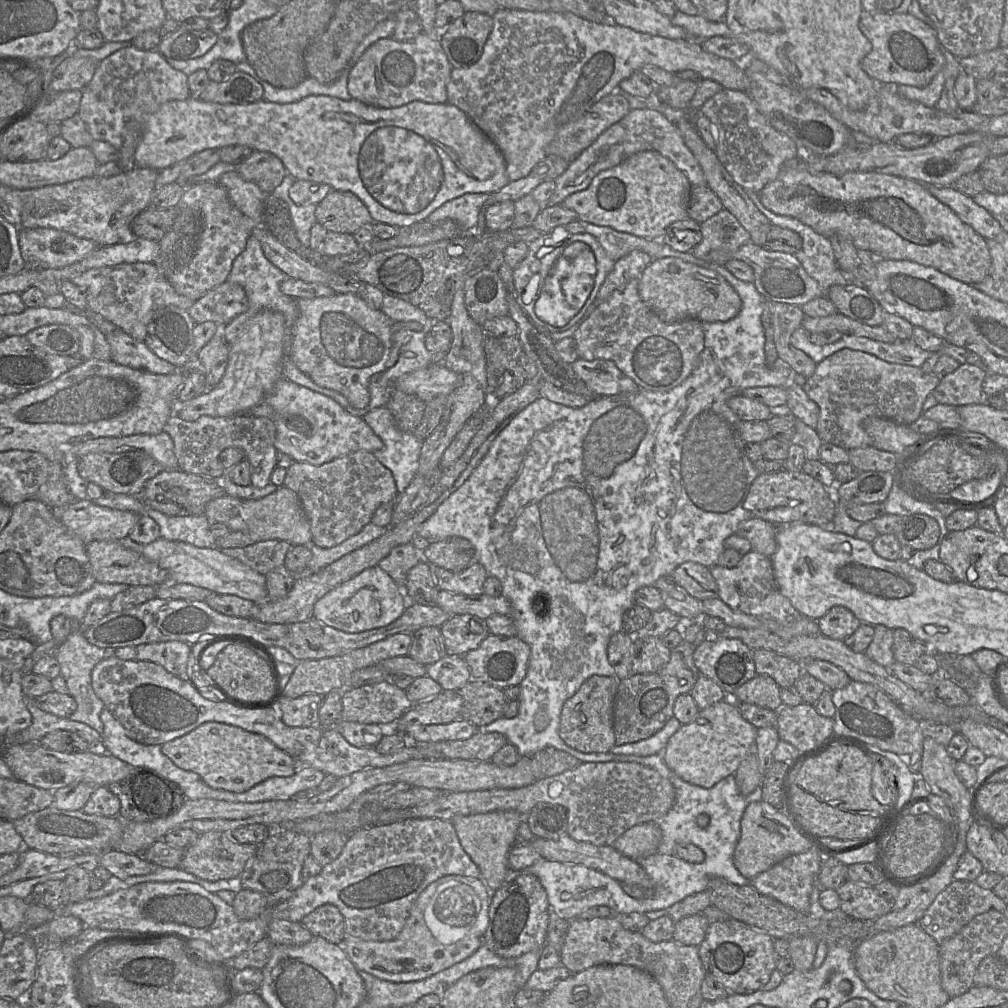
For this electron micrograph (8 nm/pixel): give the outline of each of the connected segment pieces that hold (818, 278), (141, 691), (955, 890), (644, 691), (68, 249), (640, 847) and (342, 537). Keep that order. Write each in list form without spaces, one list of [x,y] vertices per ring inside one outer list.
[[[747,191],[747,193],[756,207],[773,225],[790,229],[800,235],[802,247],[794,256],[799,260],[807,274],[818,283],[825,295],[833,285],[844,286],[852,283],[846,273],[839,268],[828,238],[796,218],[778,215],[768,210],[762,204],[759,192]]]
[[[115,656],[104,658],[92,670],[92,688],[105,707],[119,720],[127,735],[134,741],[146,745],[162,745],[183,736],[205,722],[220,722],[261,734],[277,747],[297,760],[303,751],[312,751],[325,729],[320,724],[309,727],[287,726],[279,716],[277,707],[246,709],[225,701],[204,698],[190,681],[183,681],[159,664],[149,661],[122,660]]]
[[[954,880],[937,895],[917,924],[940,945],[956,935],[975,916],[990,910],[1004,913],[1006,905],[993,890],[983,889],[975,881]]]
[[[684,641],[671,650],[669,662],[660,671],[632,675],[618,682],[613,708],[615,745],[621,746],[647,739],[660,731],[674,716],[677,697],[690,693],[700,676],[693,660],[695,647]]]
[[[53,228],[21,229],[18,238],[26,266],[38,269],[71,265],[99,247],[92,240]]]
[[[656,822],[635,825],[625,831],[614,842],[615,849],[624,856],[639,861],[658,853],[662,832]]]
[[[364,450],[343,455],[322,465],[294,461],[287,469],[283,485],[299,497],[310,523],[312,542],[321,548],[334,547],[359,533],[371,522],[377,508],[385,503],[396,503],[399,495],[392,472],[373,453]]]

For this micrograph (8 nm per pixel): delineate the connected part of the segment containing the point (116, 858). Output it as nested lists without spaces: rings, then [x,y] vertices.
[[[113,849],[100,854],[99,865],[122,880],[130,876],[147,875],[158,869],[157,865],[146,861],[141,855],[126,854]]]

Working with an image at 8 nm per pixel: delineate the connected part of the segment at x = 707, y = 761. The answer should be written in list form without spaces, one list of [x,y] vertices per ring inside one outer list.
[[[727,697],[699,710],[696,718],[671,736],[660,752],[667,766],[684,781],[712,788],[729,775],[734,775],[749,748],[755,744],[757,728],[741,715],[737,703]]]

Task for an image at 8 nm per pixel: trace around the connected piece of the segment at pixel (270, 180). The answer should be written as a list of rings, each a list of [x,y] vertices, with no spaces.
[[[253,151],[248,159],[237,165],[236,172],[256,184],[265,194],[270,194],[281,184],[287,170],[272,153]]]

